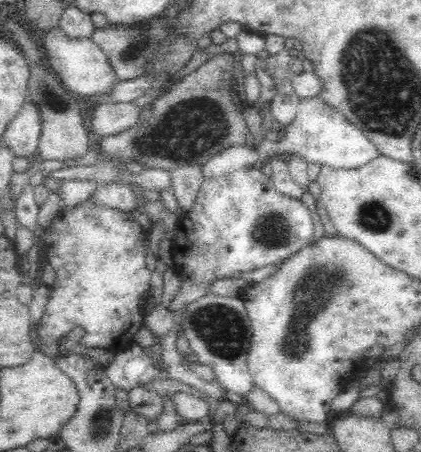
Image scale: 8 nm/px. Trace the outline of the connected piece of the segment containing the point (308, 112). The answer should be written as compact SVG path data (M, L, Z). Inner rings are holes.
M318 97L302 98L296 110L295 121L284 128L283 140L262 139L254 148L255 160L263 161L279 153L292 153L305 162L353 170L366 165L380 155L379 149L359 128L349 123L340 113L329 109Z

